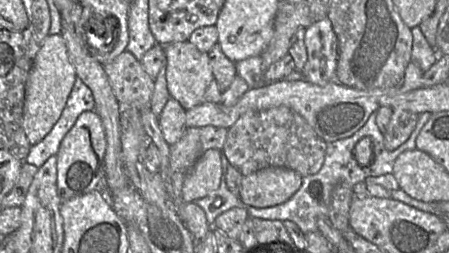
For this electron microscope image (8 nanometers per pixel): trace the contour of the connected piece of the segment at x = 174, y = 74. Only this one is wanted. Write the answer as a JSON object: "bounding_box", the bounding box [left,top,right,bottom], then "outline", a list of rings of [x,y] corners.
{"bounding_box":[164,40,214,111],"outline":[[[188,40],[164,45],[167,89],[187,111],[200,103],[209,84],[214,80],[207,52],[201,52]]]}

